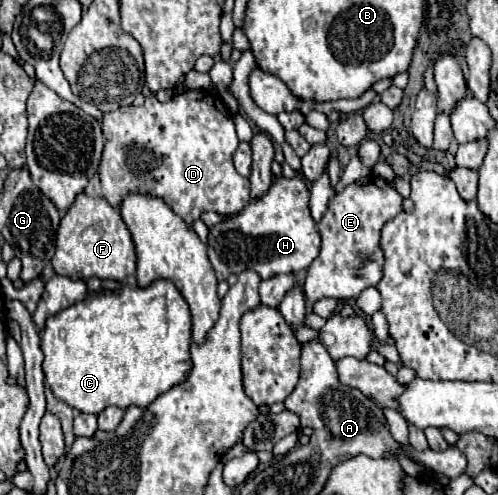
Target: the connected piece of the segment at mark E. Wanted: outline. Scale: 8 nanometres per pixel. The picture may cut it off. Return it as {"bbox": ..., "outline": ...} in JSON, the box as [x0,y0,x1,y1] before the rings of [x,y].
{"bbox":[303,174,403,306],"outline":[[[375,174],[361,178],[329,200],[329,210],[317,224],[317,230],[321,234],[321,252],[307,268],[303,282],[307,306],[315,304],[321,298],[355,300],[363,292],[363,288],[375,286],[381,280],[381,228],[387,220],[395,218],[403,210],[401,204],[403,198],[397,194],[397,190]]]}

